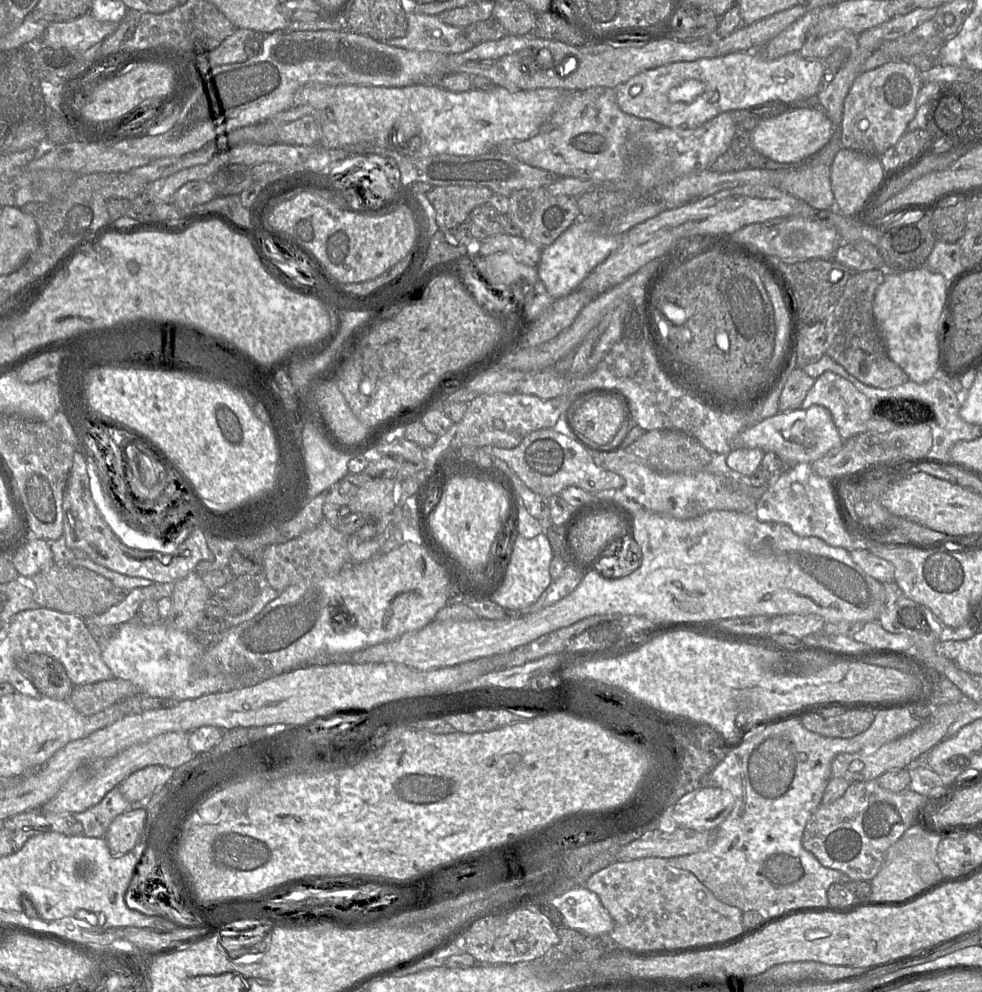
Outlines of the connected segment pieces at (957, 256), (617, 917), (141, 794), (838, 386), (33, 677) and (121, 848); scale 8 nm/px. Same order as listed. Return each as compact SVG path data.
M937 240L926 266L941 273L948 282L952 280L963 270L960 243Z
M664 858L614 861L594 873L584 885L598 895L613 918L614 928L610 937L614 942L639 953L676 953L690 950L690 947L736 943L752 931L751 927L744 928L742 925L743 911L716 898L691 872L670 865Z
M152 765L140 769L129 775L119 786L123 797L130 803L144 802L149 799L158 789L163 787L174 776L175 770L167 766Z
M826 371L815 379L813 386L808 391L800 408L808 409L813 405L826 408L832 416L840 437L846 440L856 434L867 431L867 423L871 420L870 410L874 410L876 407L881 410L881 406L876 405L877 403L878 402L872 402L842 376Z
M39 652L22 654L16 660L16 666L44 696L69 700L74 685L64 666L52 656Z
M134 808L117 816L110 824L105 840L114 856L129 853L140 841L144 830L147 812L144 808Z

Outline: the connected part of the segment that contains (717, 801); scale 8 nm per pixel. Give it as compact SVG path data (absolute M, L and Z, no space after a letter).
M705 787L684 795L673 806L679 827L697 831L717 830L733 808L732 793L721 787Z

